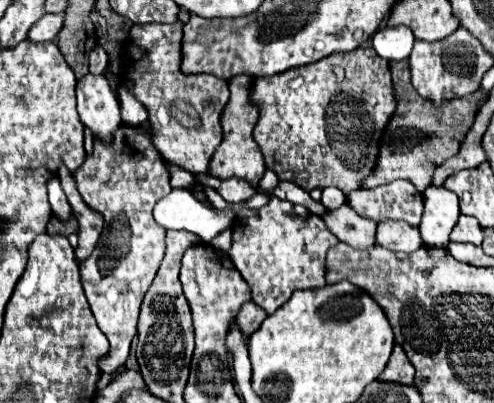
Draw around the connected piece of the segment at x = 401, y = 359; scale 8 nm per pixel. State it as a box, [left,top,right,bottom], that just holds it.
[380,345,414,385]

